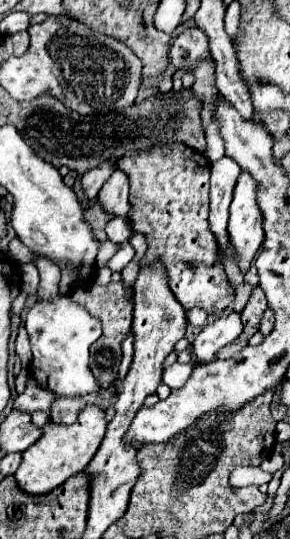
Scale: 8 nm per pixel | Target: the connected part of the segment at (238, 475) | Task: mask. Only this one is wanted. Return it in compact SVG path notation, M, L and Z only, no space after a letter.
M238 466L230 474L232 486L248 486L250 482L270 482L270 480L272 480L272 474L254 466Z

